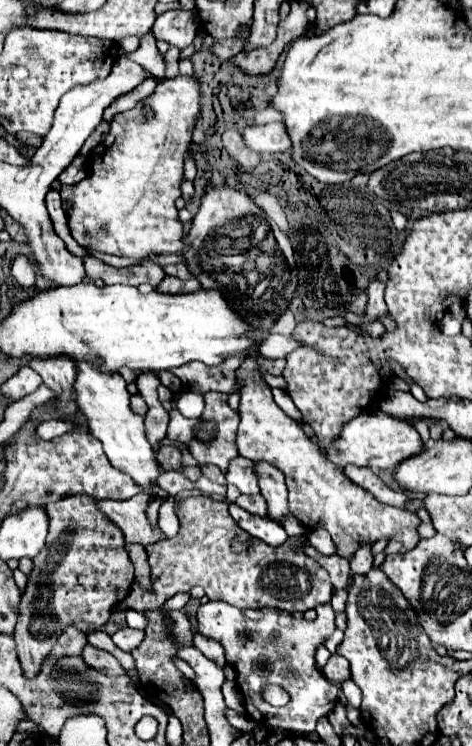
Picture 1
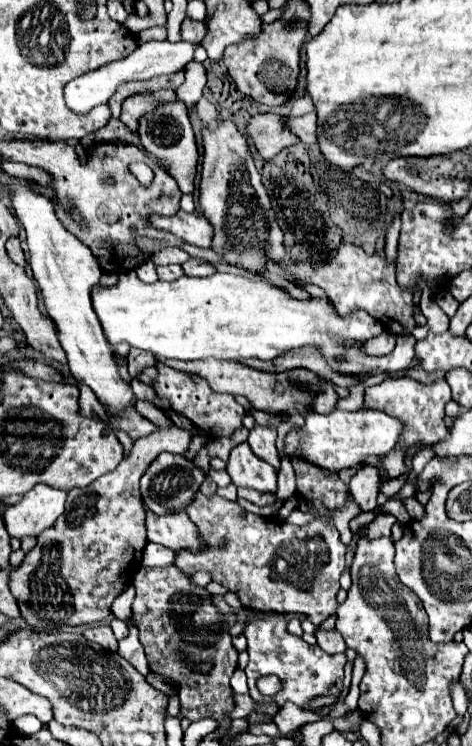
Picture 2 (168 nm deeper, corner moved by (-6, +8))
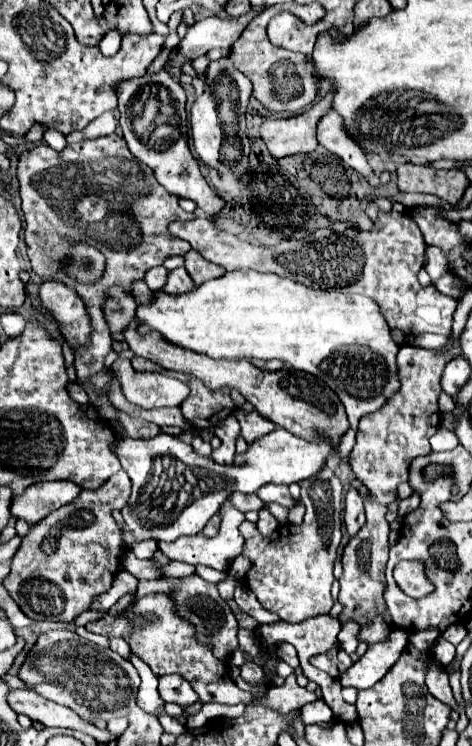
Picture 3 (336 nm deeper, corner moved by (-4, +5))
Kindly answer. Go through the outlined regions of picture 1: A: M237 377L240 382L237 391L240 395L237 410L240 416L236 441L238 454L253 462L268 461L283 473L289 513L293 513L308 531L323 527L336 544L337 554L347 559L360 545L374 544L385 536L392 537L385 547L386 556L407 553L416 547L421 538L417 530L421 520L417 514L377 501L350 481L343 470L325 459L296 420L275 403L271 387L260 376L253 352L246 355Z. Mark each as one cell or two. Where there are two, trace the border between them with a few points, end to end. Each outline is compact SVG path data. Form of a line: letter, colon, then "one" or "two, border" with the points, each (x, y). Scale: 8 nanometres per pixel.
A: one

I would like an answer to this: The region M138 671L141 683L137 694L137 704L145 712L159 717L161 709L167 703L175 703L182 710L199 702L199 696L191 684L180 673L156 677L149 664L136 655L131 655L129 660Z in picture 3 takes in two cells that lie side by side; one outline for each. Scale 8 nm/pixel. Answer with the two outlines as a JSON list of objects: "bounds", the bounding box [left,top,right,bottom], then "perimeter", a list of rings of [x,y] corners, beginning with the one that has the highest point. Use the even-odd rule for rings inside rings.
[{"bounds":[129,655,166,717],"perimeter":[[[131,655],[129,662],[134,665],[141,680],[137,694],[138,706],[145,712],[159,717],[161,709],[166,708],[166,703],[158,693],[159,677],[156,677],[149,664],[146,664],[138,656]]]},{"bounds":[158,673,199,710],"perimeter":[[[180,673],[159,677],[158,693],[166,704],[174,702],[182,707],[182,710],[199,702],[198,693]]]}]

